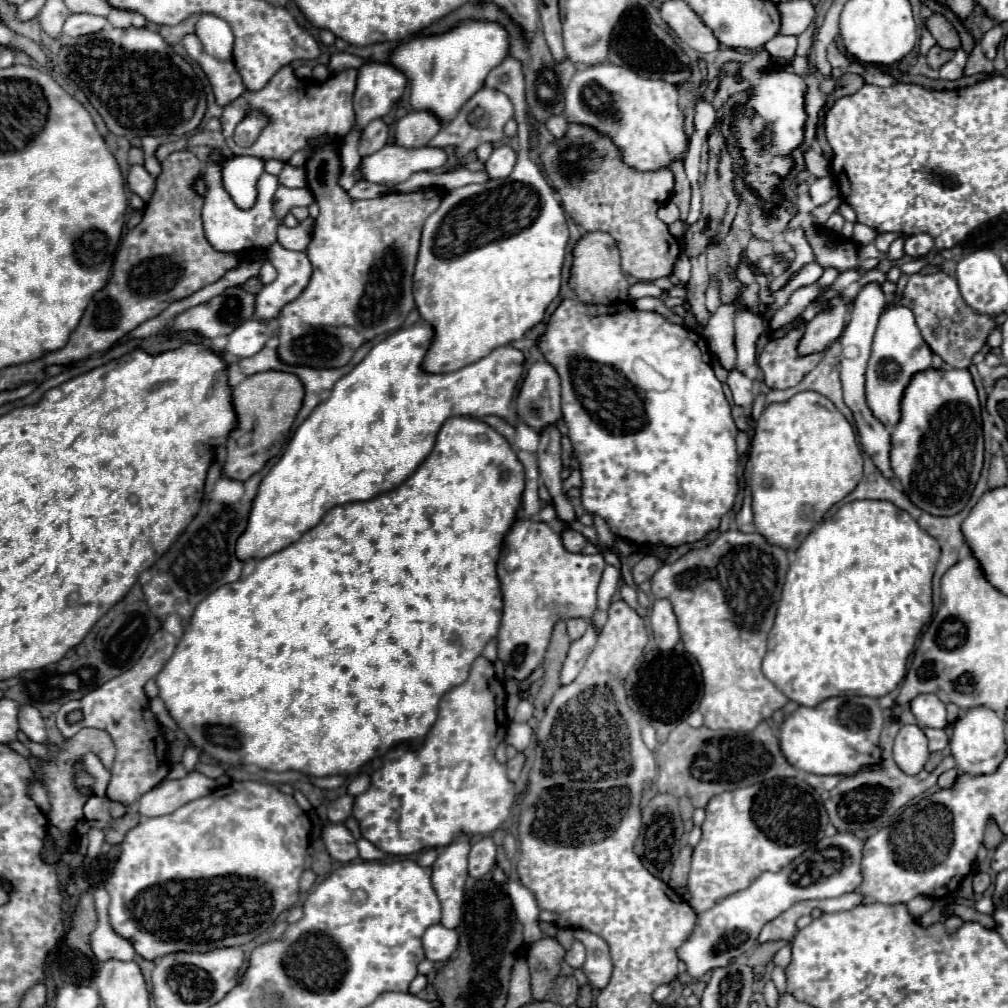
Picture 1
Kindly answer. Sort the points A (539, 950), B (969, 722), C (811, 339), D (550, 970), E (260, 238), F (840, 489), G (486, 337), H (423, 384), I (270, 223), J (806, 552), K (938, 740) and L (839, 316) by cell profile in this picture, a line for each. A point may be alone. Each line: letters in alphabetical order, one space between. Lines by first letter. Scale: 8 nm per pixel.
A D
B
C L
E I
F
G
H
J
K

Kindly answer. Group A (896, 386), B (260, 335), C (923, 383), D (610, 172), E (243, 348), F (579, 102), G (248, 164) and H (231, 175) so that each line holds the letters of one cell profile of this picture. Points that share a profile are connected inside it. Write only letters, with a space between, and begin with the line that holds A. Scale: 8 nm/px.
A
B E
C
D
F
G H

